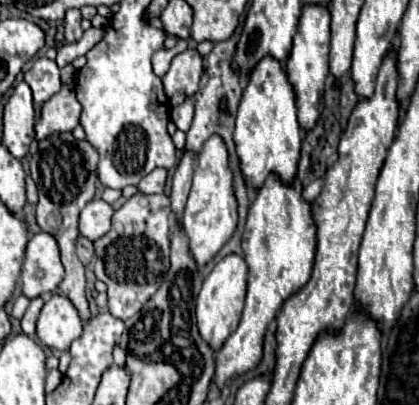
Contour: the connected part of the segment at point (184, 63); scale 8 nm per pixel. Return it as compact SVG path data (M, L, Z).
M188 48L186 52L172 58L170 70L162 76L164 92L170 98L172 106L182 104L188 96L198 92L202 72L204 72L204 64L196 48Z

